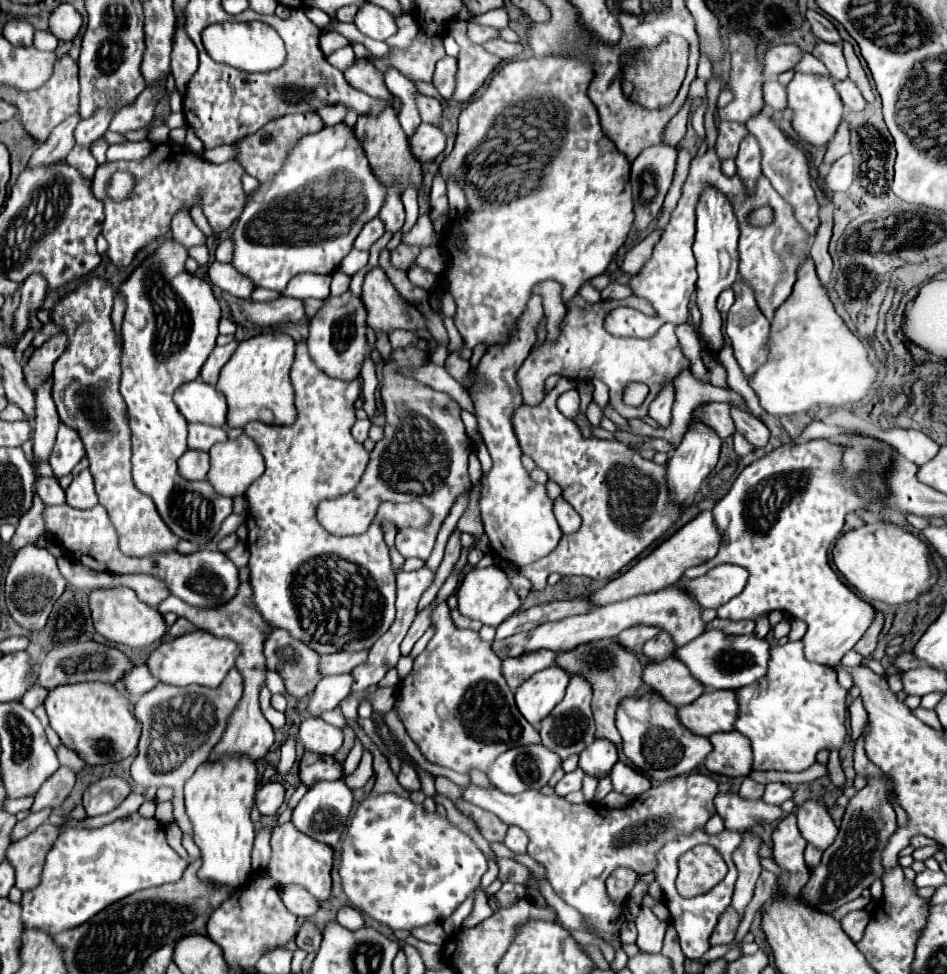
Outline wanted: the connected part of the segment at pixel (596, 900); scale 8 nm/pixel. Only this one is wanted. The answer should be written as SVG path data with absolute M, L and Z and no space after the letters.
M699 772L677 776L677 780L667 780L661 786L649 788L645 794L635 798L631 806L619 808L619 810L607 808L603 804L595 804L595 806L593 804L571 804L557 794L547 796L541 790L527 790L521 794L505 794L505 792L497 790L495 786L483 788L483 786L473 784L473 782L469 782L461 790L463 790L463 800L469 800L471 804L477 804L483 810L493 812L503 822L515 824L529 834L531 842L527 846L527 854L545 866L547 880L553 886L555 894L559 898L563 898L571 908L579 910L583 914L583 922L585 922L587 932L601 938L613 950L621 948L619 926L625 922L625 912L607 894L607 890L605 890L607 876L617 866L631 868L637 874L651 872L653 870L653 852L657 852L655 848L659 848L665 840L669 840L669 836L675 836L677 832L693 832L693 828L703 828L707 824L707 820L715 814L713 798L719 792L717 782L705 774L699 774Z

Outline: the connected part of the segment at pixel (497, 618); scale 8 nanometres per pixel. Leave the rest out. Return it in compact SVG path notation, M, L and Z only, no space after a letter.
M489 566L489 568L473 568L465 574L461 586L457 588L457 600L459 600L459 612L471 620L479 620L487 626L497 628L505 618L509 618L511 614L515 614L521 606L521 600L517 596L517 592L511 588L507 576L503 570Z

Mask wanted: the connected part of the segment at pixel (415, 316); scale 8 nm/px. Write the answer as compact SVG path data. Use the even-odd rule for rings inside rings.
M379 266L365 276L361 296L369 312L367 324L375 332L389 334L393 330L417 330L417 326L425 326L421 312L397 292Z

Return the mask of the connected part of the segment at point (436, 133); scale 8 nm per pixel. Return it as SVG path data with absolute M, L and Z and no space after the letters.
M421 124L411 138L411 150L417 160L433 160L437 158L447 144L447 134L443 128L433 124Z

